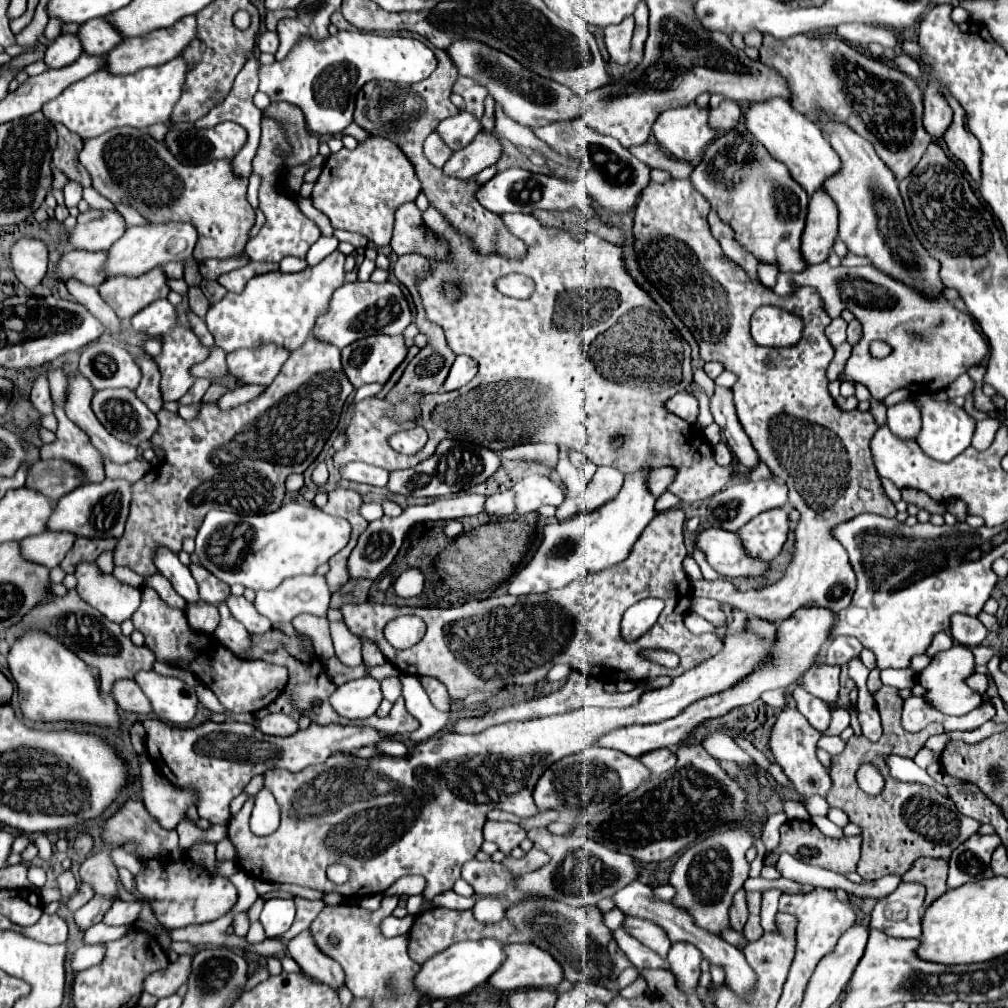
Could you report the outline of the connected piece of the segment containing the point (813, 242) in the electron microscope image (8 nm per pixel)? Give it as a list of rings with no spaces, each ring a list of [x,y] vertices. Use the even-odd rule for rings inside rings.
[[[817,191],[809,199],[809,213],[803,231],[803,259],[809,265],[817,265],[827,259],[837,239],[837,205],[825,191]]]

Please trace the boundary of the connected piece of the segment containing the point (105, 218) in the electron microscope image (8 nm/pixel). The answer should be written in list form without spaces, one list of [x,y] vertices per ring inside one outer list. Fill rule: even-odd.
[[[87,211],[77,217],[75,229],[69,233],[69,247],[83,251],[107,251],[123,233],[125,219],[115,211]]]

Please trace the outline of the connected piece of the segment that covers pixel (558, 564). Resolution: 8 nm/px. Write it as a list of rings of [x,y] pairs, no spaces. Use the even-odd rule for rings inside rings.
[[[647,471],[627,475],[621,493],[591,513],[581,513],[561,523],[545,523],[539,529],[541,543],[533,557],[507,579],[507,593],[519,597],[561,589],[575,579],[581,579],[583,575],[605,571],[625,561],[645,525],[657,515],[655,497],[647,489],[645,475]]]

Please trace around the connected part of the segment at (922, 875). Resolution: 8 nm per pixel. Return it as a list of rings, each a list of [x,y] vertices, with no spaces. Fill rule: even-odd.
[[[923,857],[913,863],[913,867],[903,875],[903,881],[917,881],[927,887],[927,897],[925,897],[925,907],[929,907],[937,897],[941,897],[947,887],[947,859],[931,859]]]

